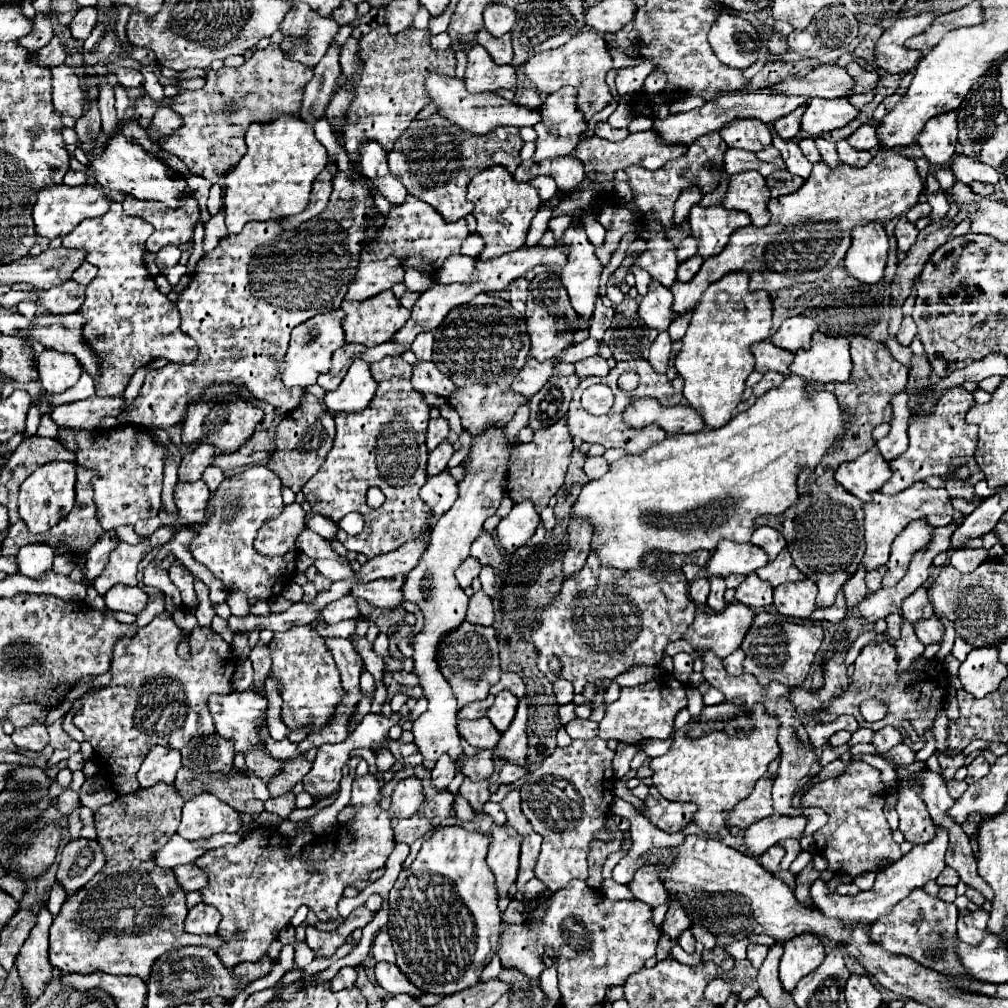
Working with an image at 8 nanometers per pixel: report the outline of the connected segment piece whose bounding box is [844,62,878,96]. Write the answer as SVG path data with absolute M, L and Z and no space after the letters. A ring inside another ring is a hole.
M850 62L846 66L850 78L854 80L854 88L844 94L844 96L852 96L852 94L864 94L868 90L874 90L874 86L878 84L878 72L866 72L864 68L860 68L856 62Z

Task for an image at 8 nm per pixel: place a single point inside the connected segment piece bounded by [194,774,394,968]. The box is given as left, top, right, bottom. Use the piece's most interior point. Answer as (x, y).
(254, 885)

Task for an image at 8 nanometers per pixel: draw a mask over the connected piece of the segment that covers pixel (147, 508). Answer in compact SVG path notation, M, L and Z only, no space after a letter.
M118 426L98 434L82 434L82 430L74 432L80 444L80 450L76 452L76 462L84 468L94 470L94 504L102 530L108 532L118 528L120 524L136 524L140 518L158 516L164 448L154 442L150 430Z

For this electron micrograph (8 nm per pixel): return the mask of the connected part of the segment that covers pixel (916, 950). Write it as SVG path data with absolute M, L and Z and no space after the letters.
M918 888L918 890L912 890L908 898L898 902L894 906L892 914L878 918L872 926L870 936L882 948L892 950L894 954L904 954L930 970L936 970L940 974L954 976L954 978L970 978L972 980L972 976L966 974L966 968L962 966L962 962L956 956L956 946L958 946L956 918L958 918L958 910L954 904L942 902L940 898L934 898L934 896L928 896L922 888Z

